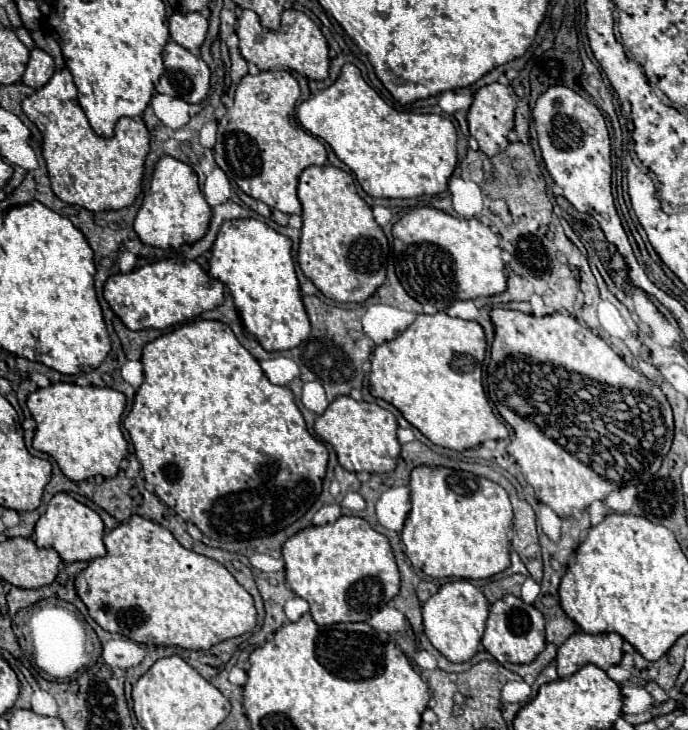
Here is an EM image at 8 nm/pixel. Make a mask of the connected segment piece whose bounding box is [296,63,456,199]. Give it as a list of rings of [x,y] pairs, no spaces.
[[[352,63],[342,67],[334,85],[312,95],[298,107],[300,125],[314,137],[324,139],[338,159],[342,159],[356,175],[362,189],[372,197],[396,197],[410,199],[420,195],[438,195],[446,191],[448,179],[456,169],[456,129],[450,119],[442,115],[418,115],[408,111],[396,111],[386,105],[382,97],[362,79],[360,69]]]

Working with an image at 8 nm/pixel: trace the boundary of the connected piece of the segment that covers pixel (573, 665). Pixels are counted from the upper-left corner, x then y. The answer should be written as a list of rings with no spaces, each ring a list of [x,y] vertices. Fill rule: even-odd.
[[[574,633],[566,639],[566,643],[558,649],[556,665],[558,675],[574,675],[580,667],[592,663],[600,669],[608,669],[610,665],[618,665],[622,661],[622,643],[624,639],[618,633],[590,635],[590,633]]]

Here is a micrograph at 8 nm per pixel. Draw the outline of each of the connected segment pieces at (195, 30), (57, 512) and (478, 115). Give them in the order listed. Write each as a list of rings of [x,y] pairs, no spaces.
[[[174,13],[168,19],[170,25],[170,39],[178,45],[190,49],[192,53],[198,53],[200,45],[204,43],[208,21],[200,13]]]
[[[58,493],[50,499],[48,509],[38,519],[34,533],[36,533],[38,547],[50,547],[50,549],[58,551],[60,559],[66,563],[90,561],[90,559],[106,555],[106,547],[102,541],[104,539],[104,521],[100,519],[100,515],[94,509],[76,501],[68,493]]]
[[[490,83],[476,91],[468,111],[468,125],[470,135],[488,157],[506,149],[508,131],[514,127],[514,107],[508,87],[500,83]]]

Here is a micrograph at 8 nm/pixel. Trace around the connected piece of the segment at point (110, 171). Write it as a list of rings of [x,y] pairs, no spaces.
[[[64,67],[22,103],[24,113],[42,131],[42,155],[48,165],[48,177],[54,193],[70,205],[80,205],[88,211],[124,209],[132,205],[142,189],[144,159],[148,155],[150,133],[146,123],[132,117],[122,117],[116,123],[114,137],[102,139],[94,135],[80,103],[72,73]]]

